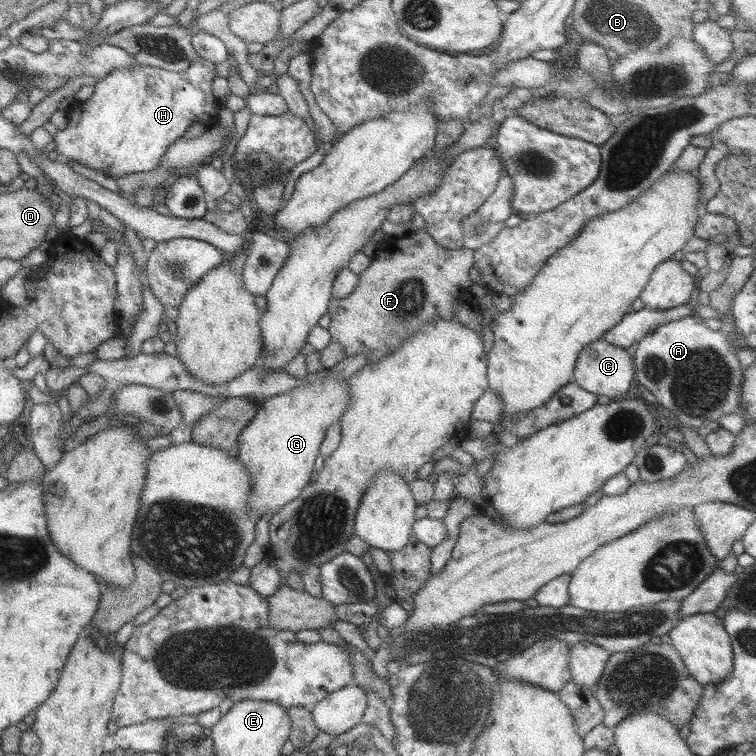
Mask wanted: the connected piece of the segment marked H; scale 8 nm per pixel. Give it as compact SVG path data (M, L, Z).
M201 58L177 73L136 64L130 68L111 70L103 79L94 82L93 93L89 98L71 104L65 114L67 126L55 132L50 148L57 150L61 162L75 160L85 168L103 172L113 179L133 172L152 171L159 166L167 146L183 136L194 120L205 127L217 124L221 105L210 91L213 78L216 78L214 64Z

